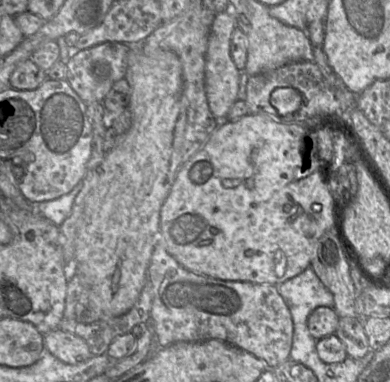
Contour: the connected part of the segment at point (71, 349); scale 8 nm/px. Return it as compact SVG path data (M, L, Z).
M59 328L43 335L44 350L66 364L79 364L94 356L84 339Z

